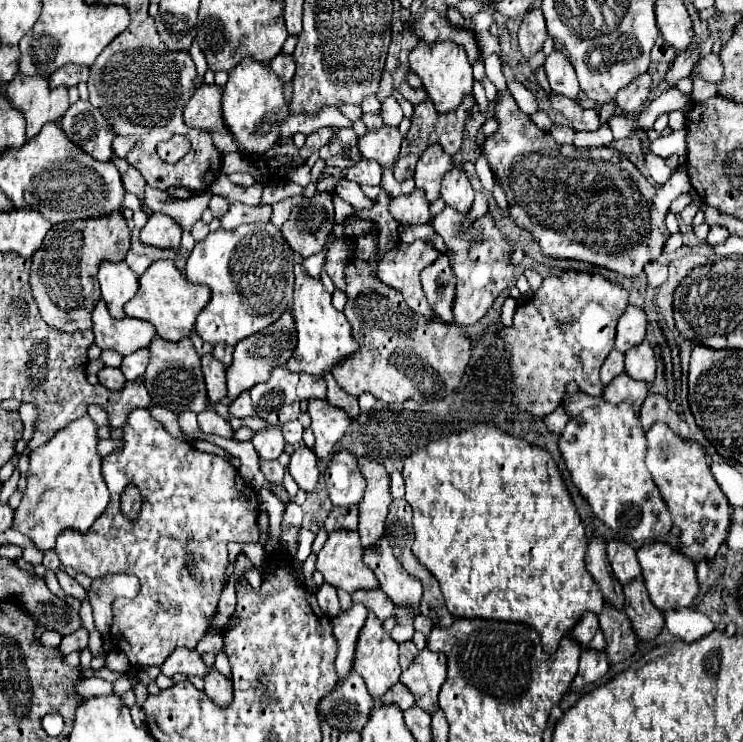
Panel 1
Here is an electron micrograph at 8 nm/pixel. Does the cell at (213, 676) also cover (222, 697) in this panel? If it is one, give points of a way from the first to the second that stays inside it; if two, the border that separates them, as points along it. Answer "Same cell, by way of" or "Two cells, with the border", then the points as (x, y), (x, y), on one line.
Same cell, by way of (216, 690)

